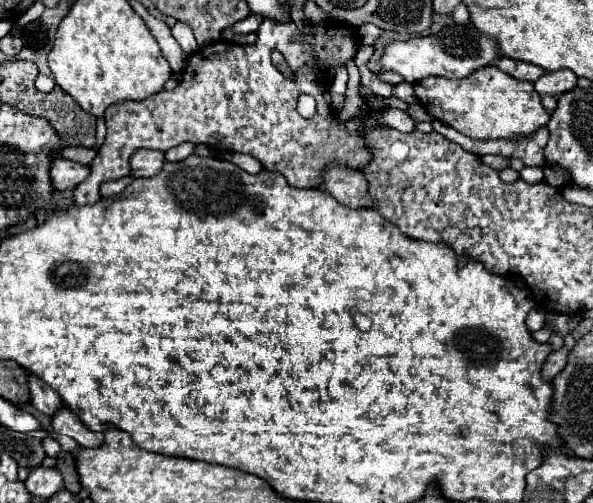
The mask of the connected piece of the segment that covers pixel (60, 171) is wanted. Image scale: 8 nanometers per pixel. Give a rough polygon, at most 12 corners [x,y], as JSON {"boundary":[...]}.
{"boundary":[[57,157],[51,163],[51,185],[57,191],[77,187],[91,169]]}

